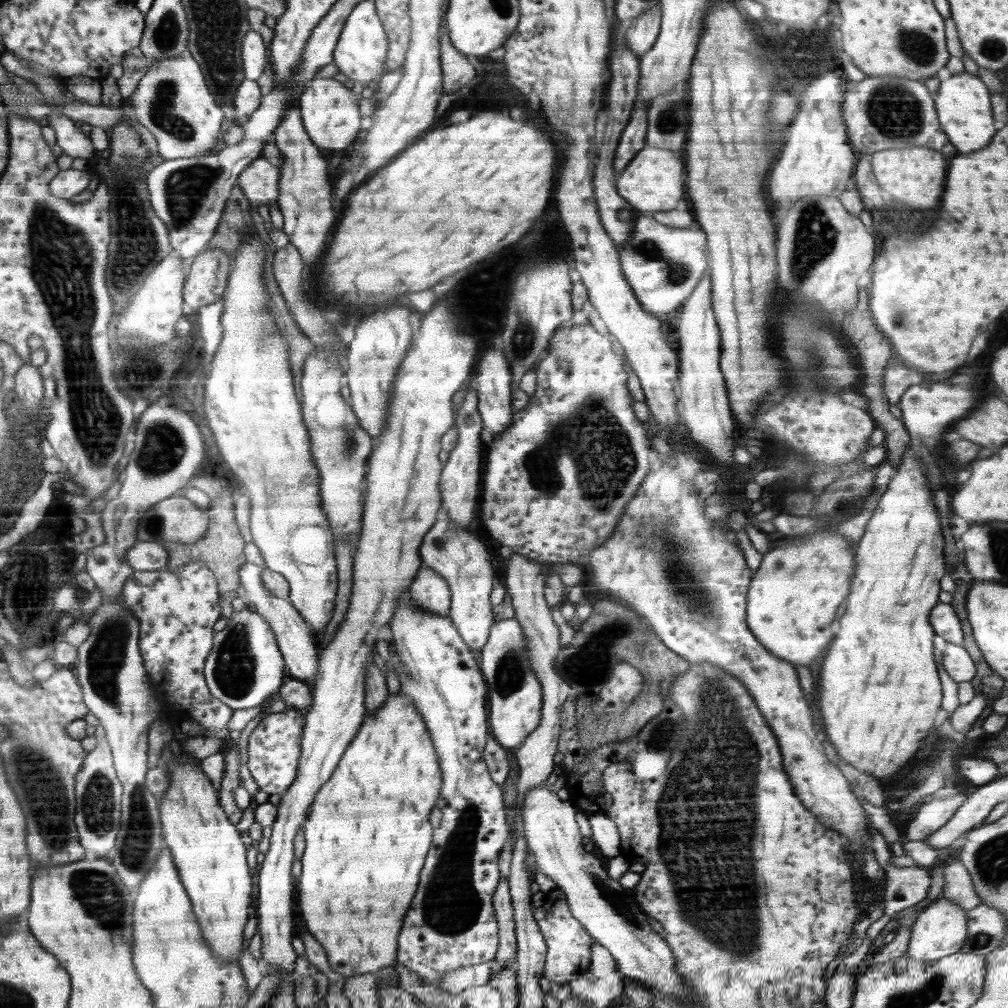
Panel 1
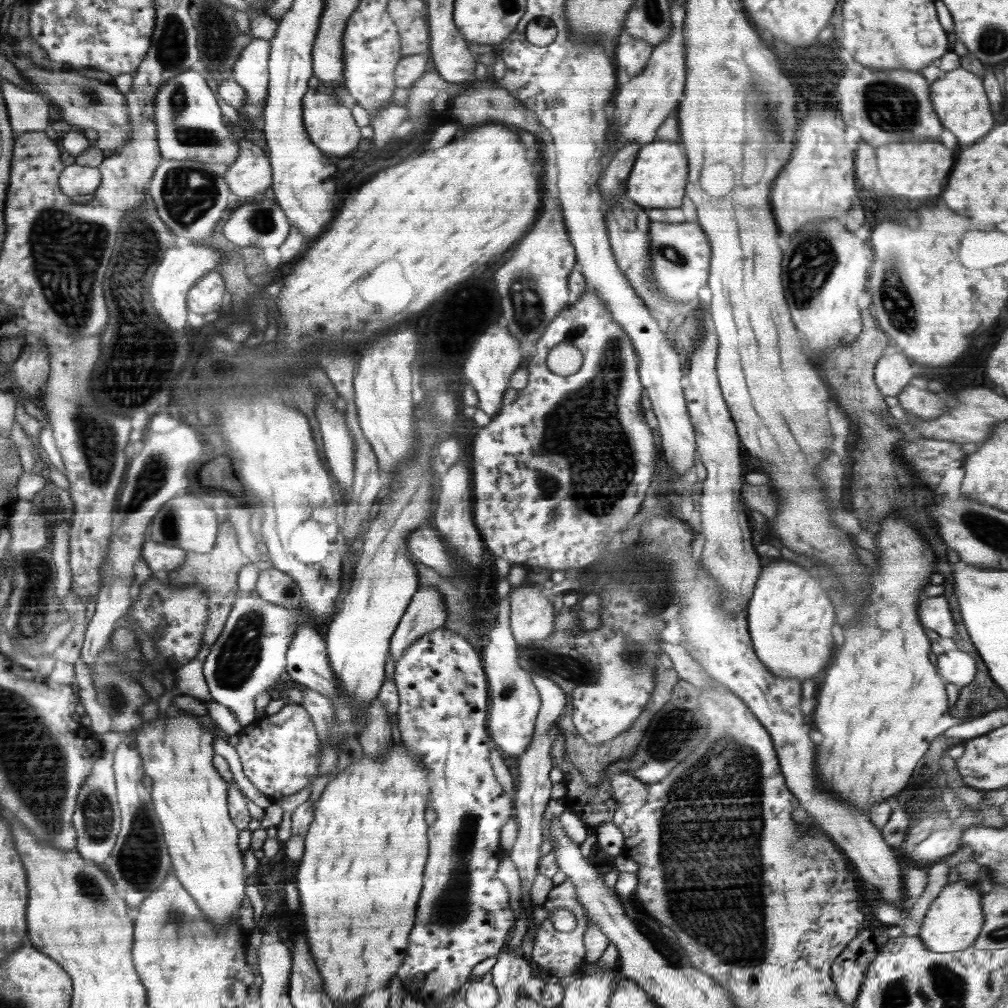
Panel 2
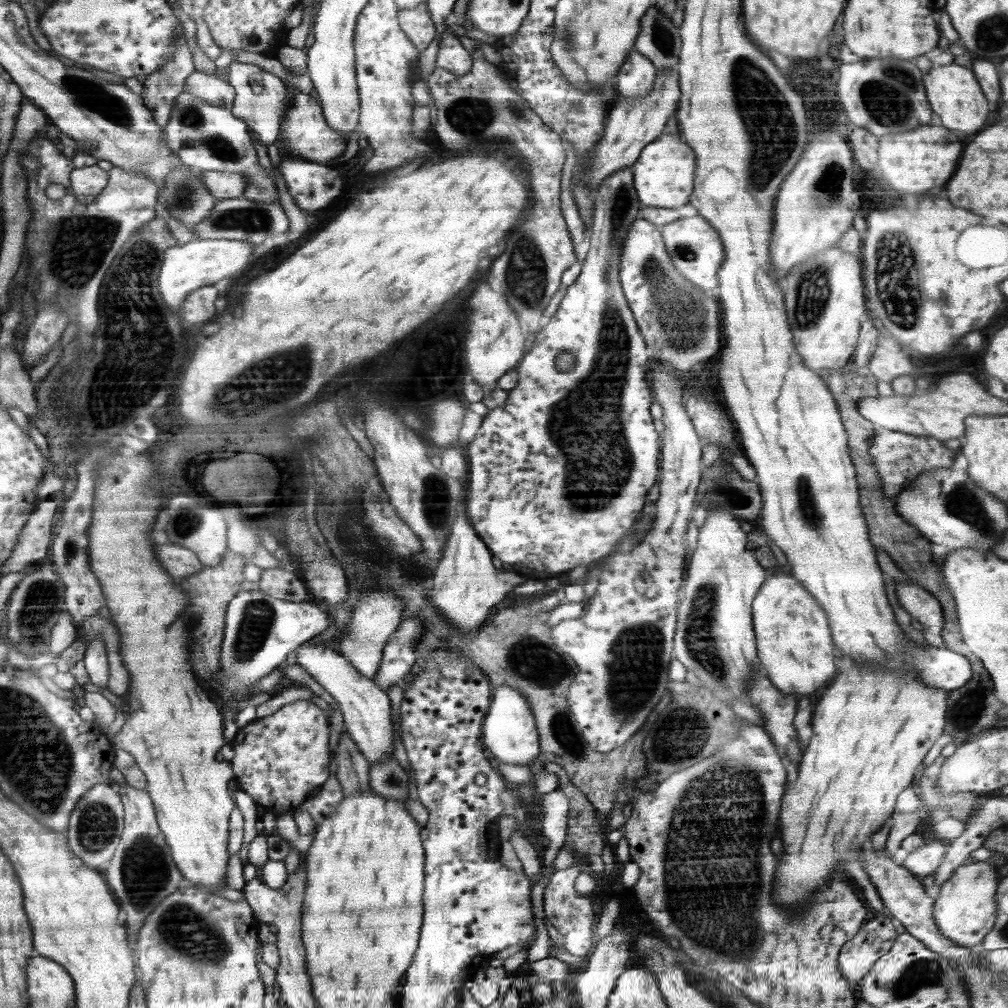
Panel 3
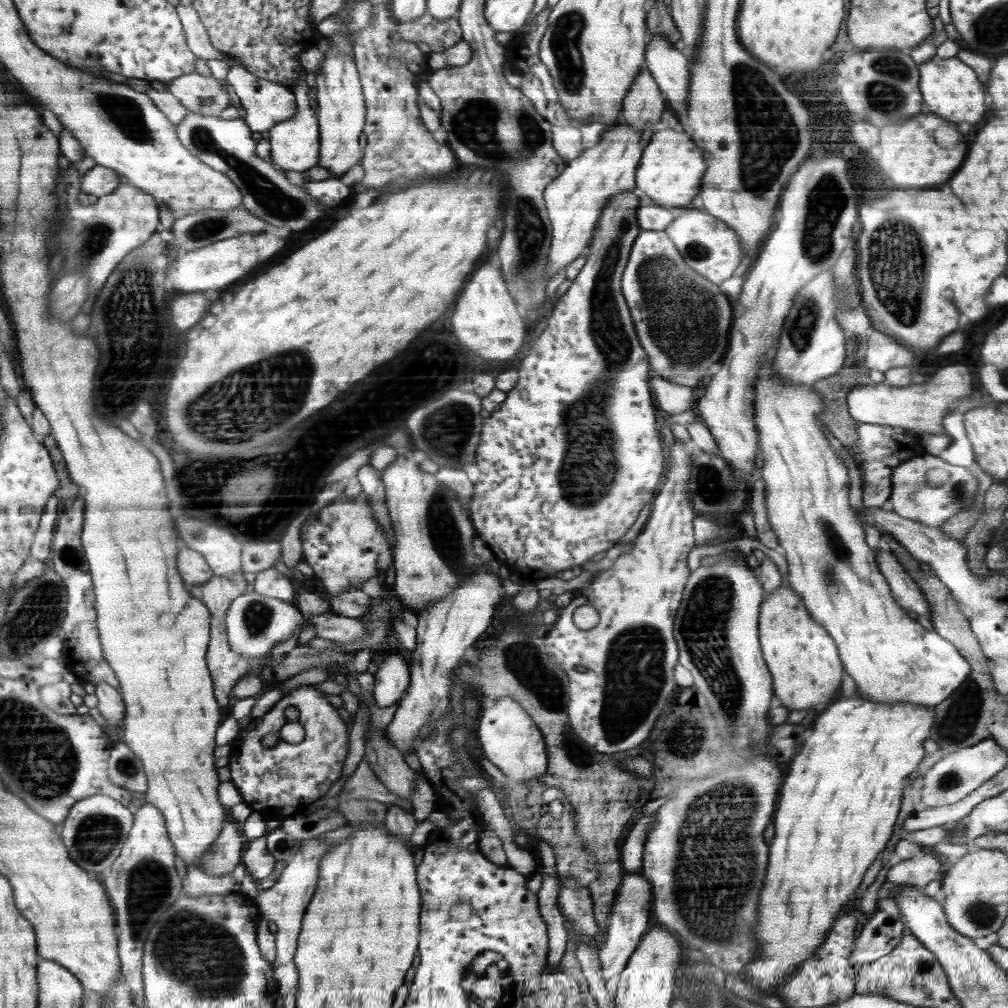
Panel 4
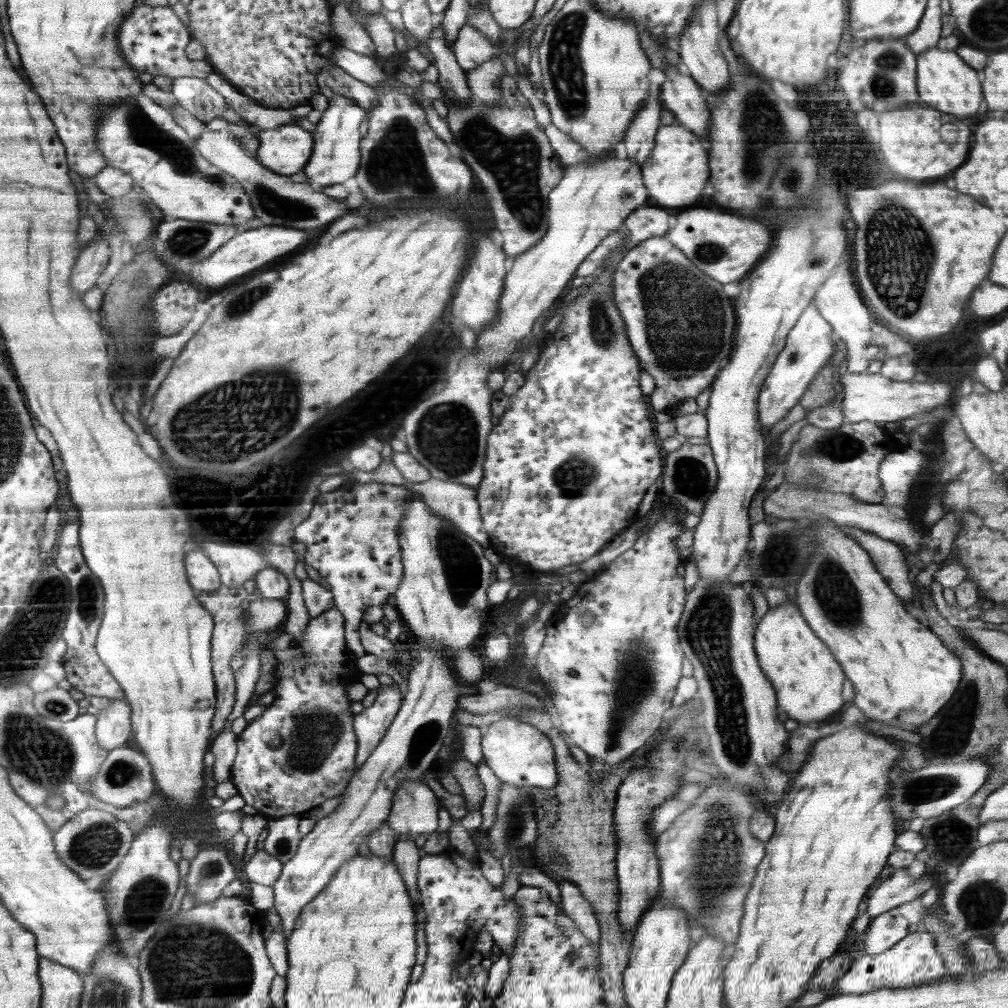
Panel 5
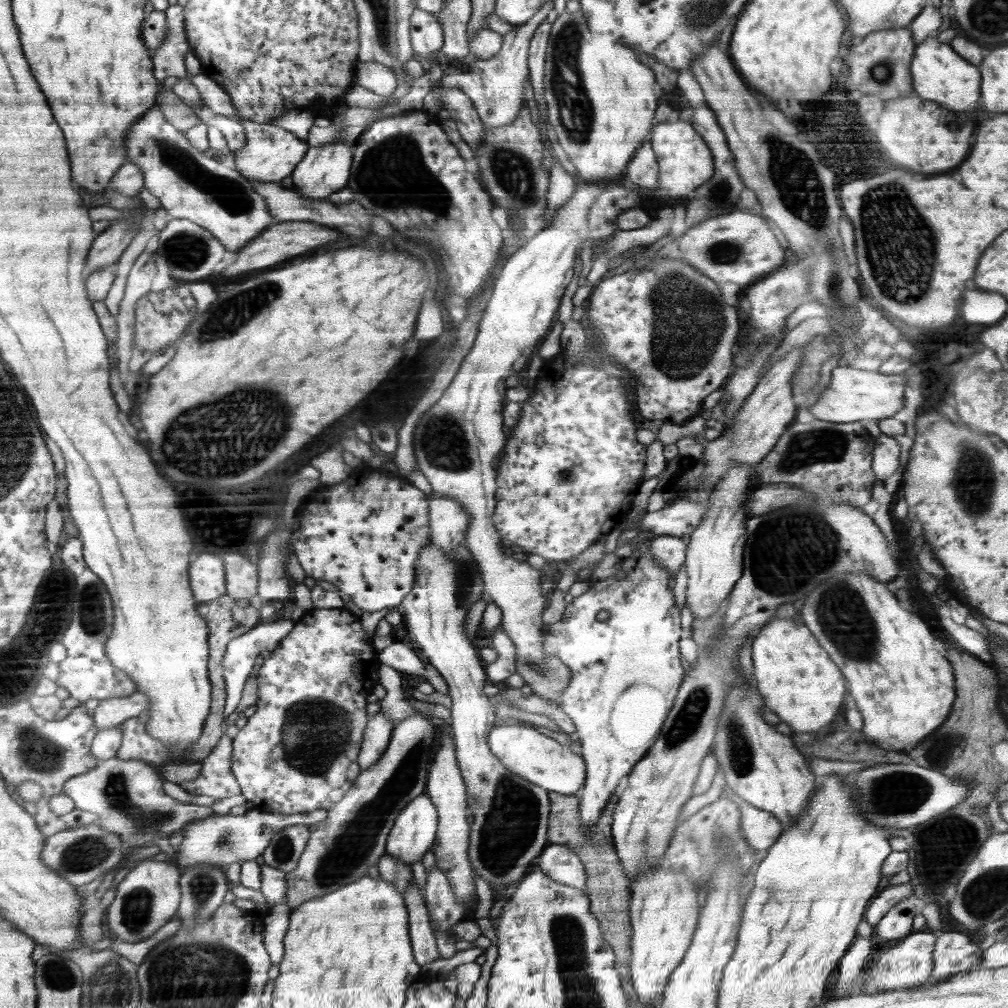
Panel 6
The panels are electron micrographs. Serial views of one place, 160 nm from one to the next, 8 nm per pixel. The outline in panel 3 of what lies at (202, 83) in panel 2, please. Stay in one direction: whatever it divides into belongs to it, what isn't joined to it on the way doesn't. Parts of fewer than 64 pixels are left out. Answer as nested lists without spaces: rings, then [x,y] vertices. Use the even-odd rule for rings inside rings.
[[[185,85],[163,130],[167,145],[174,150],[174,154],[178,154],[178,159],[184,166],[195,167],[200,171],[222,171],[242,175],[251,179],[244,199],[266,205],[278,201],[276,184],[271,178],[272,172],[262,170],[262,166],[258,164],[258,154],[250,140],[246,123],[230,114],[228,107],[212,106],[212,103],[192,96],[187,92]]]

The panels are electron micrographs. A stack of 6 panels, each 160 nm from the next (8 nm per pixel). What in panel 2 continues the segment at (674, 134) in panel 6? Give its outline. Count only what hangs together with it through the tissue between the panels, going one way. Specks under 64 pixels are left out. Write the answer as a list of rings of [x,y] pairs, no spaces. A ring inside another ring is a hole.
[[[651,142],[640,147],[640,158],[636,158],[636,170],[632,170],[632,186],[628,186],[626,198],[634,200],[644,208],[678,208],[684,200],[684,186],[688,176],[688,162],[676,142]]]

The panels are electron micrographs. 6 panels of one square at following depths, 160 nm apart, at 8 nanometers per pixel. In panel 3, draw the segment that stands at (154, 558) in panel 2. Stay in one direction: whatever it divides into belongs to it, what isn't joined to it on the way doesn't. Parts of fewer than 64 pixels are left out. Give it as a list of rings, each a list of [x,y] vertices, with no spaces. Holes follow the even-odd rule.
[[[174,543],[159,544],[157,551],[159,552],[159,561],[167,573],[176,579],[176,582],[181,582],[183,578],[196,574],[203,569],[203,562],[188,547]]]

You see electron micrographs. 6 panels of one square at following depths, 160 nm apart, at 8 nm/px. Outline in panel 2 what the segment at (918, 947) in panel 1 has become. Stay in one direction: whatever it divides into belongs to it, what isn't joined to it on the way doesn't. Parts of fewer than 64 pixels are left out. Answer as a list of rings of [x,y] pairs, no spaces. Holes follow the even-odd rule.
[[[960,879],[954,883],[948,883],[932,901],[924,915],[918,934],[924,946],[937,953],[951,953],[973,946],[974,941],[980,935],[980,931],[982,931],[984,922],[982,897],[983,894],[979,891],[975,882]]]

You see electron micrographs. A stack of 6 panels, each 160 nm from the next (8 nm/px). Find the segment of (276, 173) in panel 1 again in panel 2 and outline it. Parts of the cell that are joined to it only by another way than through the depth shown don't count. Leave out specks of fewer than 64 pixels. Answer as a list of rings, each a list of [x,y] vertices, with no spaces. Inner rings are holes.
[[[245,136],[242,137],[242,141],[245,149],[235,164],[226,170],[224,181],[230,191],[242,201],[253,201],[262,198],[272,186],[274,172],[270,158],[264,154],[263,149]]]

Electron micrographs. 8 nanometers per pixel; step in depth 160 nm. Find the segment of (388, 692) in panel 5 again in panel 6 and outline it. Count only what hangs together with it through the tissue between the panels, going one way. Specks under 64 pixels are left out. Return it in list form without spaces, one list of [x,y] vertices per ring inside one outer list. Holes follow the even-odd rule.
[[[382,710],[372,718],[365,729],[361,752],[359,753],[360,766],[364,770],[371,768],[374,762],[379,762],[387,746],[391,742],[395,730],[394,723]]]

